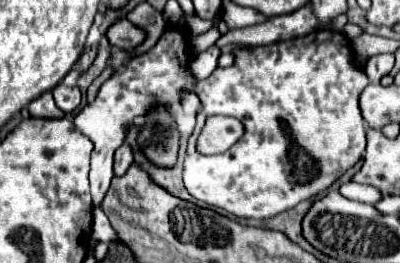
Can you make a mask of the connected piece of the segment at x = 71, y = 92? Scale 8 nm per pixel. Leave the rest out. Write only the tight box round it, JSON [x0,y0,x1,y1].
[53,85,81,113]

